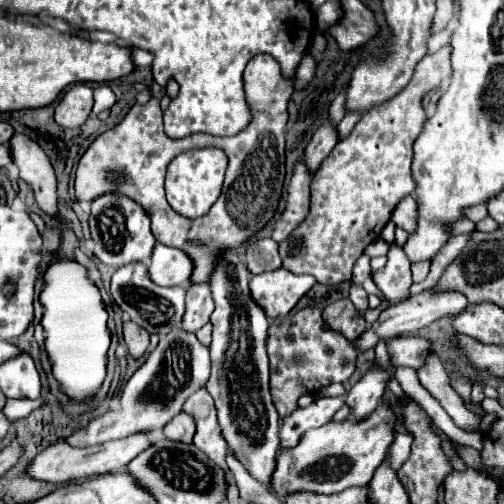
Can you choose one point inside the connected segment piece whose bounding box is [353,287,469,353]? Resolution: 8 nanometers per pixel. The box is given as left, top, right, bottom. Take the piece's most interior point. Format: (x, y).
(419, 311)

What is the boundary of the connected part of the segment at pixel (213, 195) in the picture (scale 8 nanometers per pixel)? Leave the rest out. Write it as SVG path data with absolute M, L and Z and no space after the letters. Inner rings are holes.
M191 149L187 153L181 153L179 157L173 159L173 163L167 169L167 179L165 179L165 191L167 191L167 201L169 205L183 217L195 219L205 215L211 205L217 201L221 195L223 179L225 179L225 169L227 169L227 155L221 149ZM211 161L217 161L215 167L211 167Z

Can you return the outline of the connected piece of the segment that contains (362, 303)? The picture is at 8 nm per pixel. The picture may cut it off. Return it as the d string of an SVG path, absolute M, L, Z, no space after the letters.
M351 285L351 293L349 293L349 299L351 299L351 303L355 305L355 309L359 311L359 313L365 313L367 311L367 293L363 291L363 289L357 289L355 285Z

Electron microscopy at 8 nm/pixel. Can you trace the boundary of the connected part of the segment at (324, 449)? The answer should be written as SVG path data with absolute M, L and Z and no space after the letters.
M379 405L379 409L361 423L331 421L323 427L307 431L295 449L279 449L279 455L275 457L275 471L271 475L271 491L279 497L285 497L295 491L331 495L351 487L365 487L375 469L381 465L389 443L393 441L393 425L393 411L385 405Z

